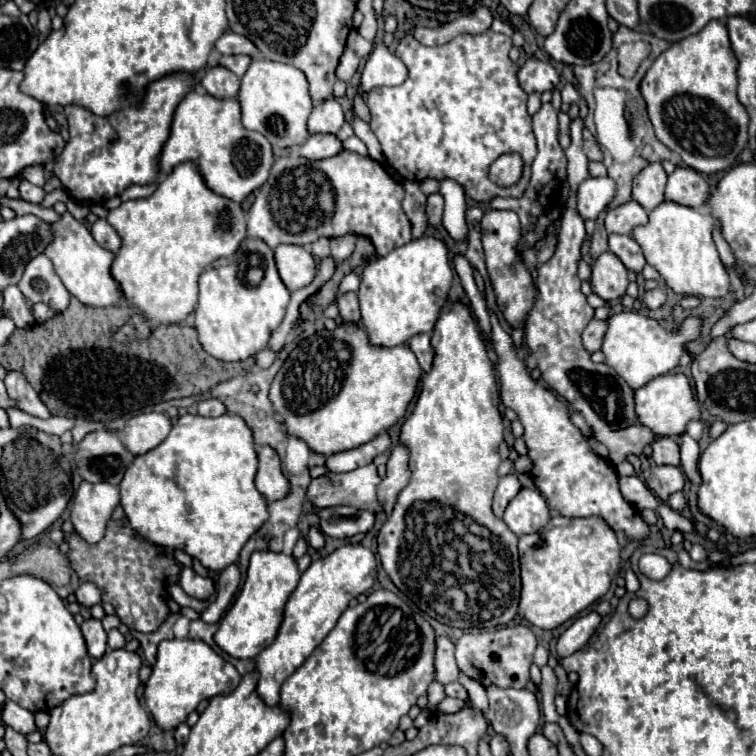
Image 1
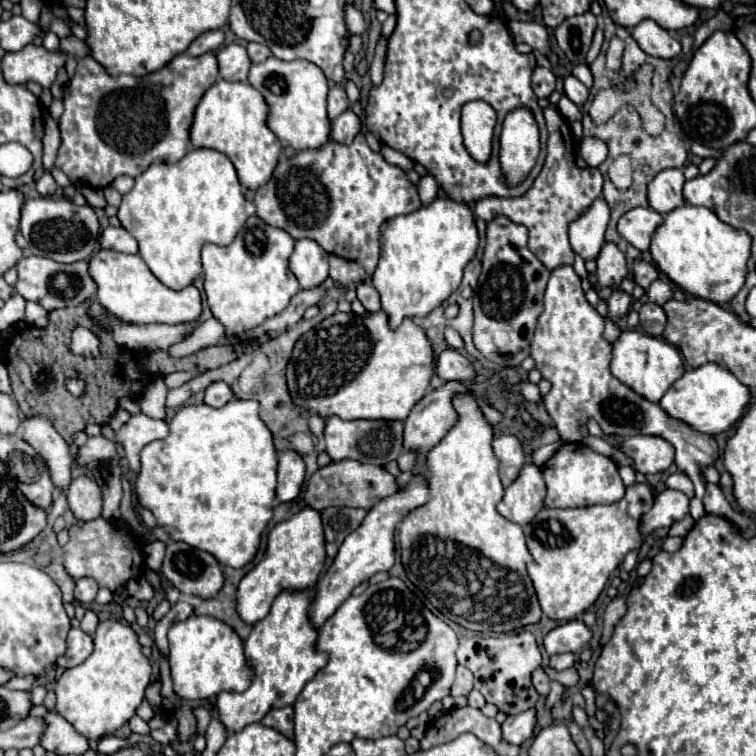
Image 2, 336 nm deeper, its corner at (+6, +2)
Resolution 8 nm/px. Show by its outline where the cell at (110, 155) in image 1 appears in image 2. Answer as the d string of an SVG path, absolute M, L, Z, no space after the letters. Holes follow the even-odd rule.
M178 54L162 70L146 76L112 78L90 56L78 60L76 74L64 92L64 114L58 122L62 144L54 166L72 182L106 188L118 176L136 178L150 164L174 164L190 146L190 124L202 94L216 82L216 56Z

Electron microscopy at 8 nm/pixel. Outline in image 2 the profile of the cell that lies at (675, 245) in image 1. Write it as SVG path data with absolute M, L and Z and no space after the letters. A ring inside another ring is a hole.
M684 204L664 214L662 224L652 236L650 254L656 268L686 294L724 304L744 286L746 262L750 258L750 236L744 230L734 230L724 224L708 208Z

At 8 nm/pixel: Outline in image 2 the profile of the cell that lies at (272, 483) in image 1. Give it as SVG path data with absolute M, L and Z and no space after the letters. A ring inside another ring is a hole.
M284 450L278 454L278 488L276 502L290 502L300 494L304 482L304 460L294 450Z

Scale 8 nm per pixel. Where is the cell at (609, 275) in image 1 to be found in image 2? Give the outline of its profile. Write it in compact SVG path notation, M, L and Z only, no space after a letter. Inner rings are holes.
M606 242L596 258L596 278L600 286L616 288L628 274L628 264L624 254L618 250L614 242Z

